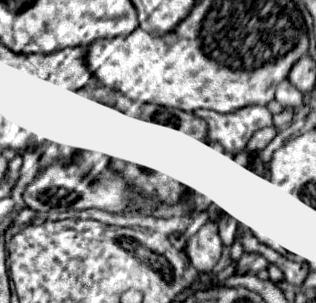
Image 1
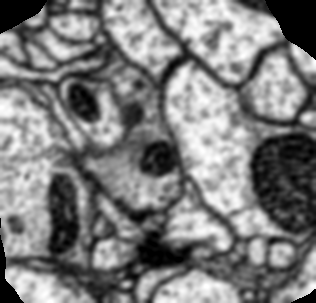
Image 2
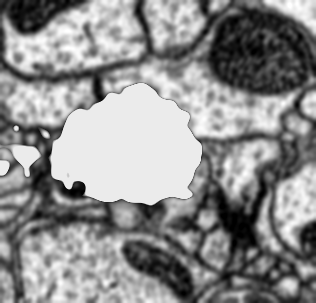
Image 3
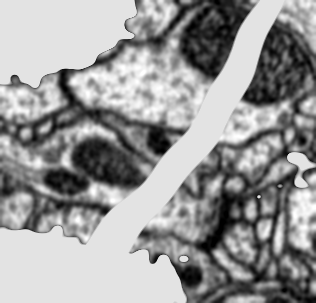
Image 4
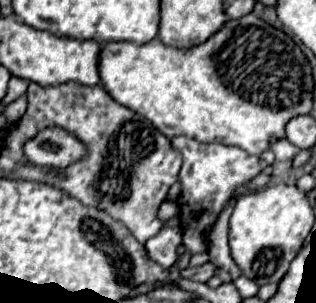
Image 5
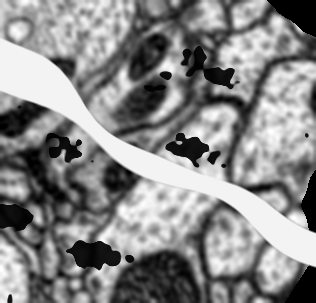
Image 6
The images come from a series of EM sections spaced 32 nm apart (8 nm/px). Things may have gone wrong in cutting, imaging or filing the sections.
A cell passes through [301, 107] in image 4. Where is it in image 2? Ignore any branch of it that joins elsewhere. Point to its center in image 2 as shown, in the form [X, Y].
[281, 255]

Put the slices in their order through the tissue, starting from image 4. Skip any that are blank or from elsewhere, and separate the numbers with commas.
4, 6, 1, 2, 3, 5

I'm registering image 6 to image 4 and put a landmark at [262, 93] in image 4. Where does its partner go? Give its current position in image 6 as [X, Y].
[130, 278]

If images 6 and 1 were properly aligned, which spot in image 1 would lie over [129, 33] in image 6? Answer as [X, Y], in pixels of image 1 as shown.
[55, 220]

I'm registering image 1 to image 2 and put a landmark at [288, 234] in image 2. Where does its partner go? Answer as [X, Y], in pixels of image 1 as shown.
[295, 55]

